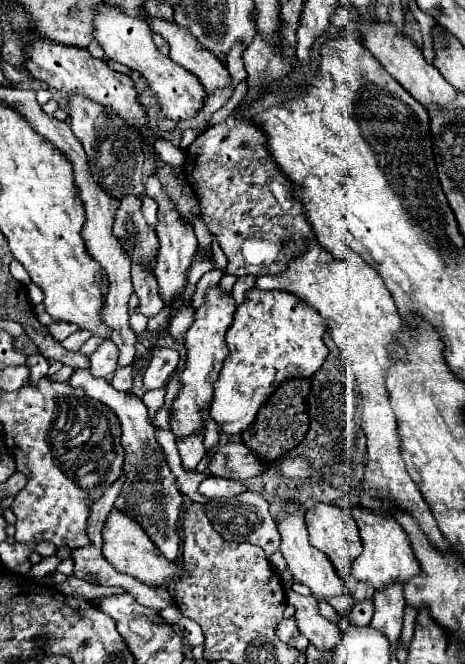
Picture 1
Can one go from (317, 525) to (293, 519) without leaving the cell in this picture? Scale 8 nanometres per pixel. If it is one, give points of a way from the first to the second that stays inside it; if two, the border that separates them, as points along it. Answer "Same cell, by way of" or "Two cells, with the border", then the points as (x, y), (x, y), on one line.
Two cells, with the border (304, 511), (304, 521), (308, 530), (309, 542), (311, 546), (321, 550), (331, 560), (339, 576), (345, 580), (345, 594)

